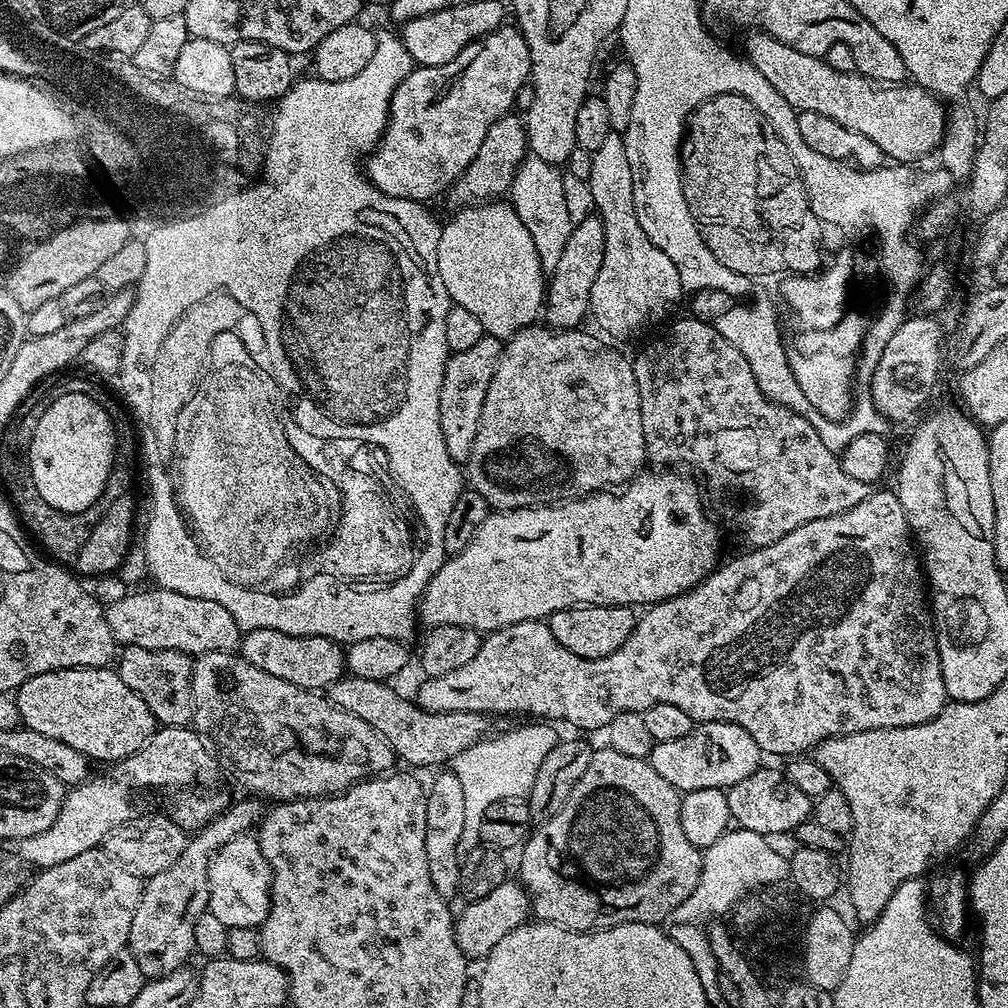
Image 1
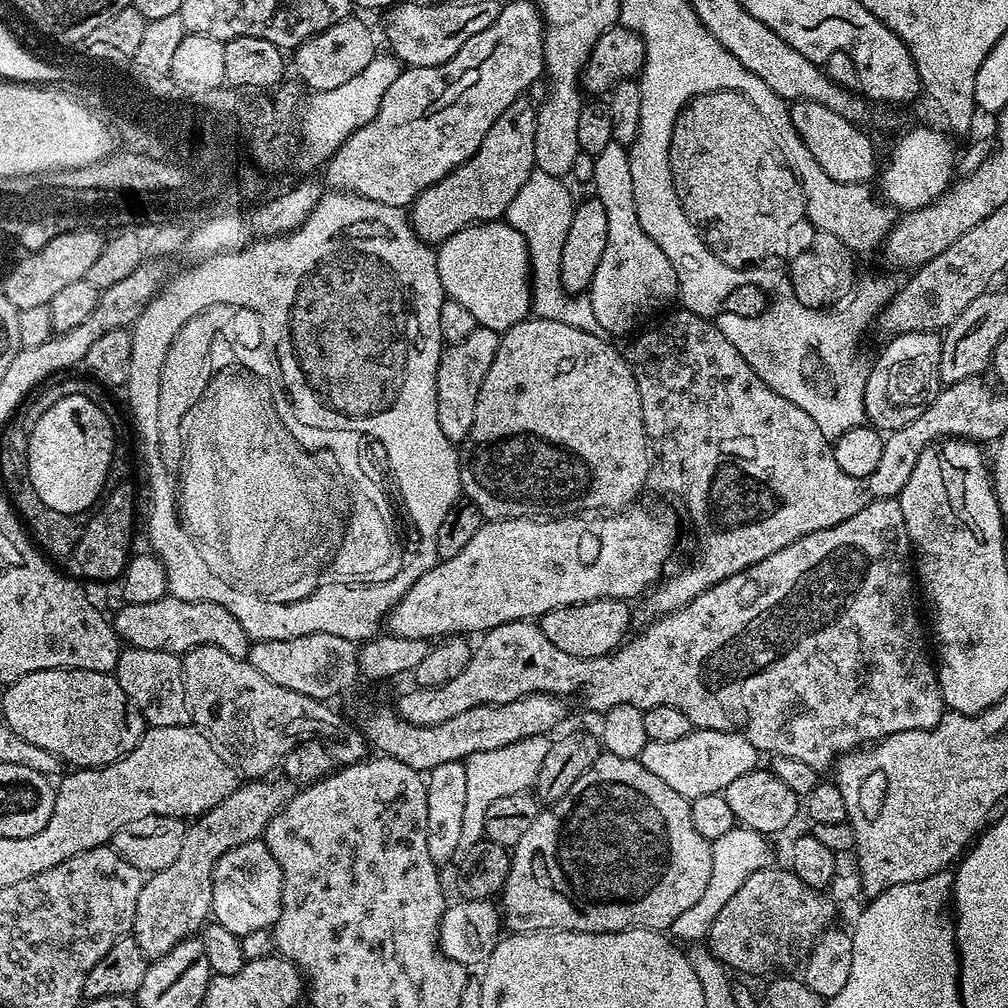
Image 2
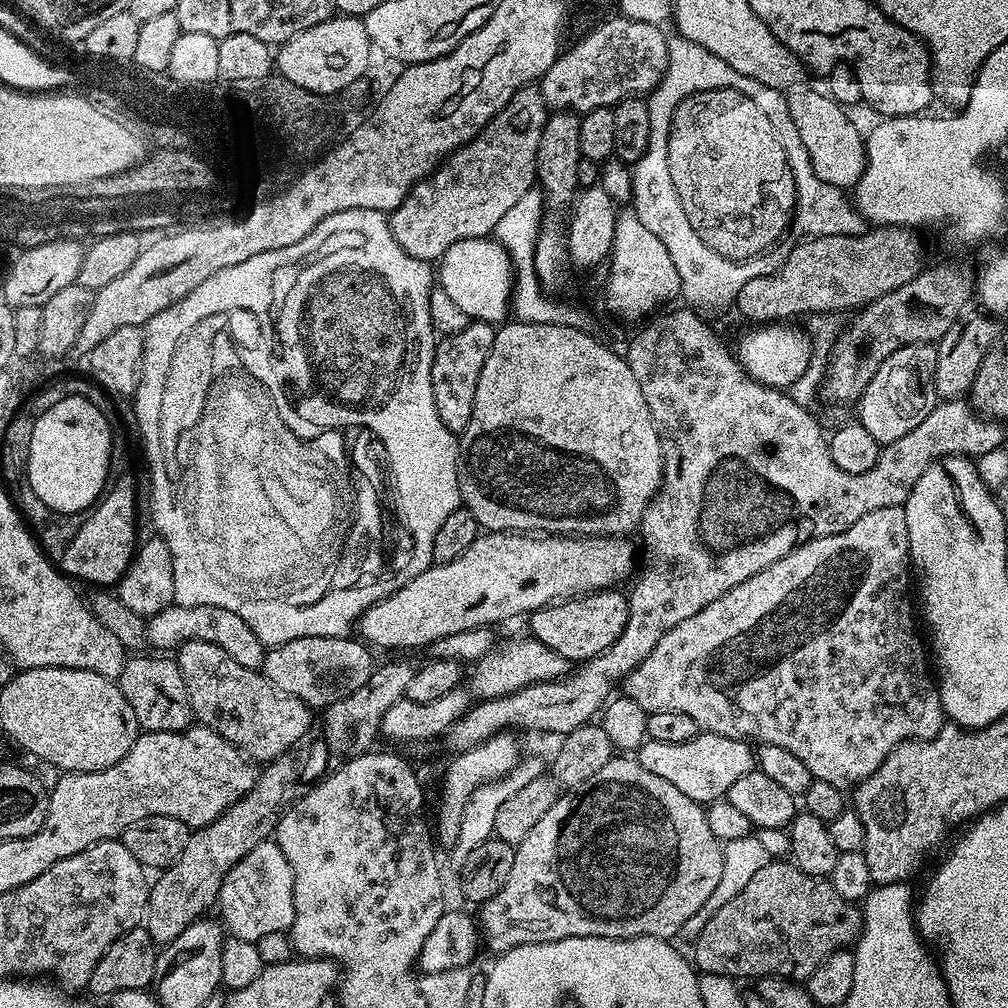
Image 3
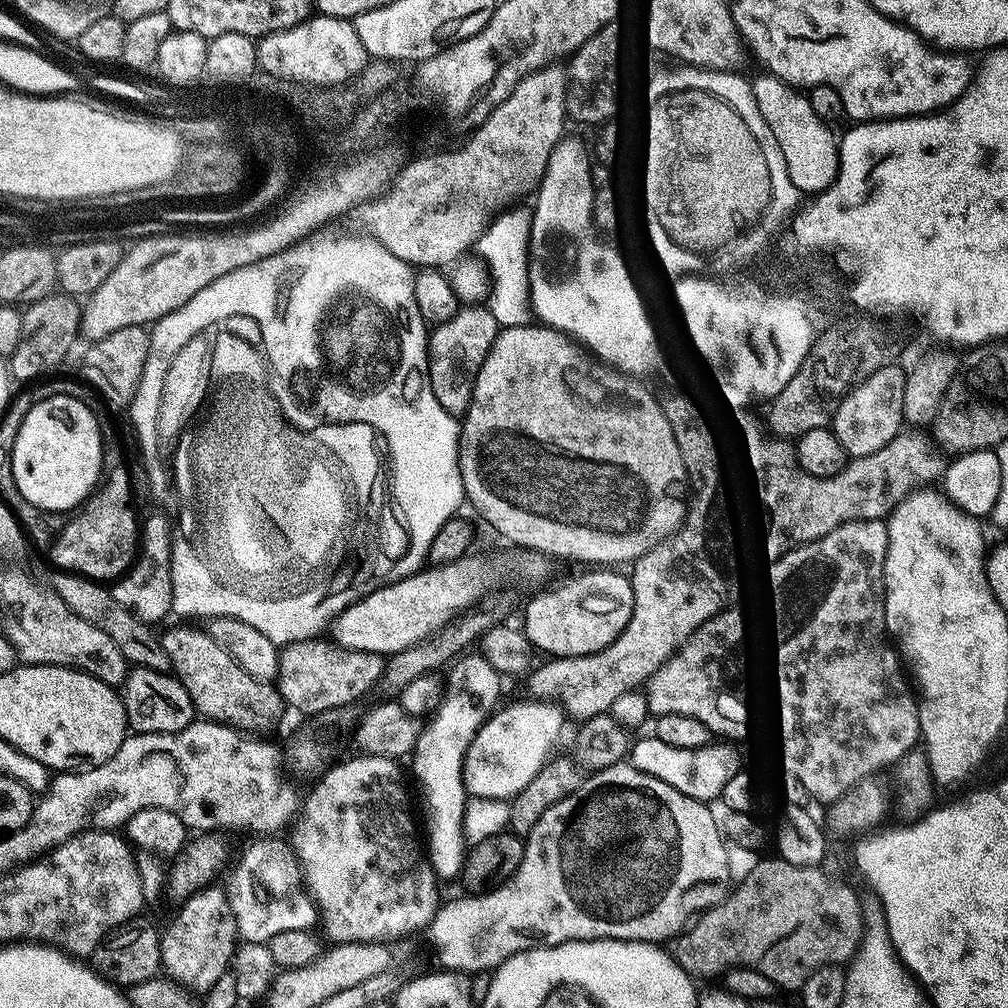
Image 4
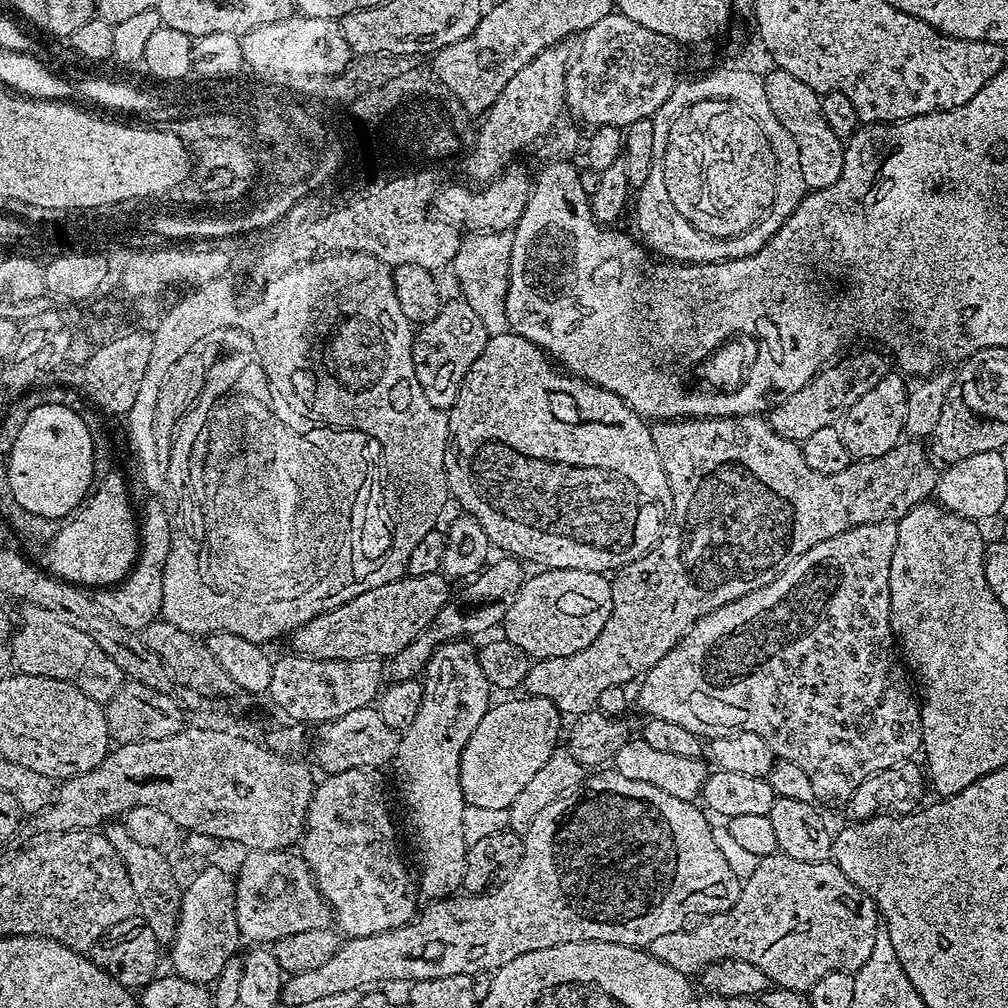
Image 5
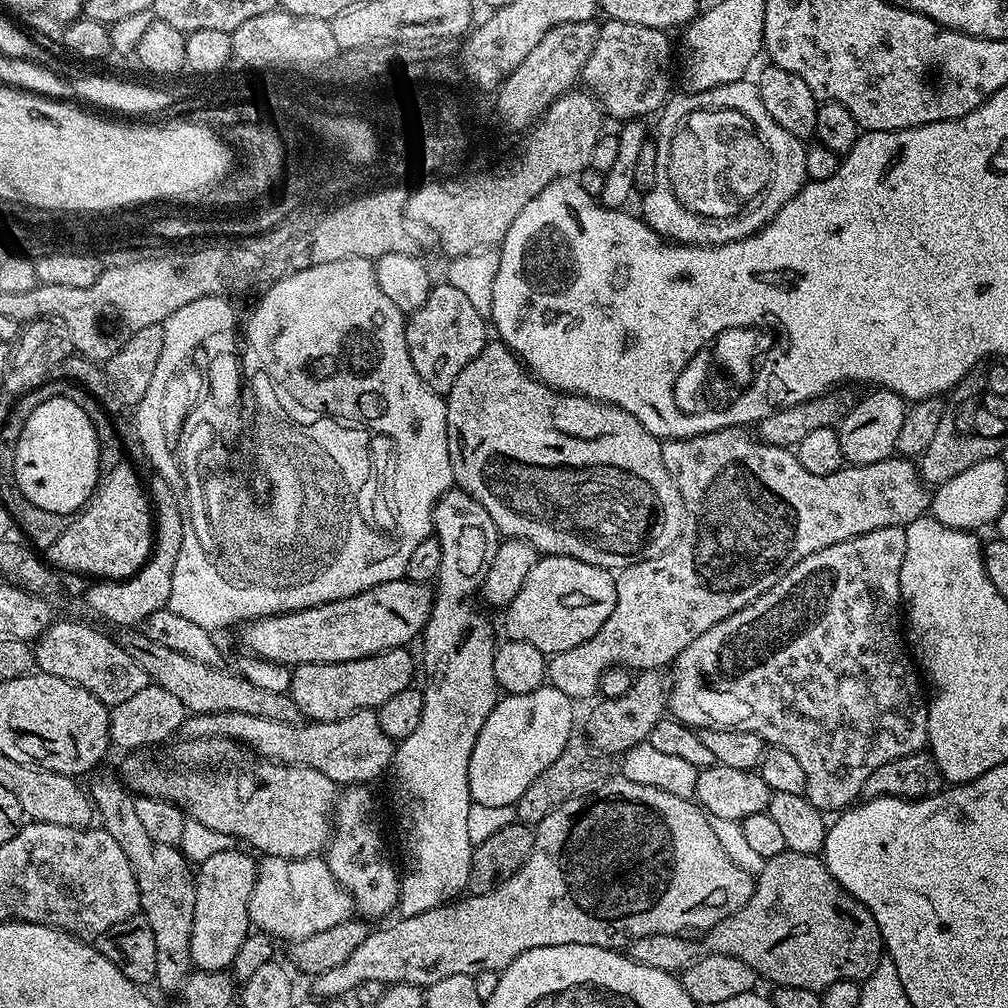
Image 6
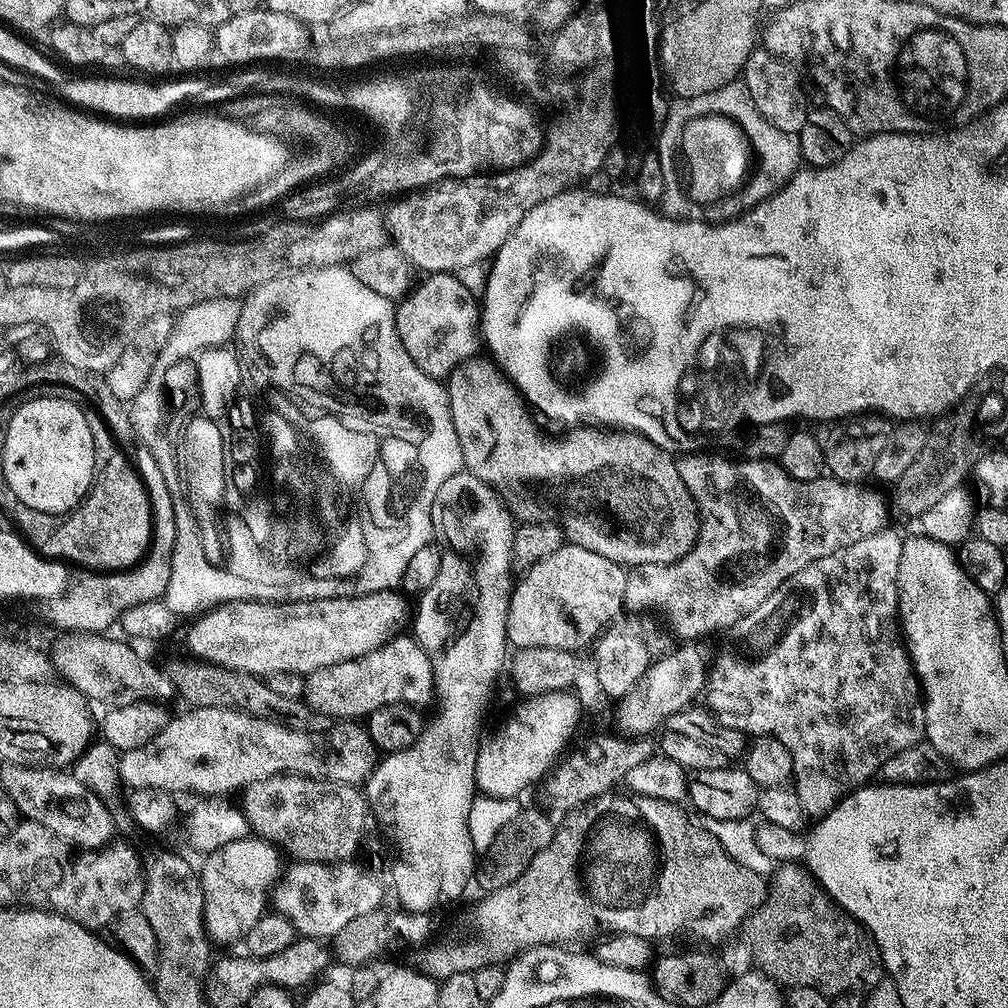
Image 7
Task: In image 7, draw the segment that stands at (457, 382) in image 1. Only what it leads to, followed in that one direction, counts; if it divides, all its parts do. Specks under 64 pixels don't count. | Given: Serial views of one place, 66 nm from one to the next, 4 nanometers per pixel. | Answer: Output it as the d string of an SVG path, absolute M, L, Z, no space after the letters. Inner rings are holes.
M434 272L423 277L424 281L417 283L413 291L396 304L396 329L402 346L406 346L406 354L430 378L443 381L463 360L473 359L477 355L476 343L482 340L478 331L480 326L481 309L477 297L466 289L456 274L451 272Z

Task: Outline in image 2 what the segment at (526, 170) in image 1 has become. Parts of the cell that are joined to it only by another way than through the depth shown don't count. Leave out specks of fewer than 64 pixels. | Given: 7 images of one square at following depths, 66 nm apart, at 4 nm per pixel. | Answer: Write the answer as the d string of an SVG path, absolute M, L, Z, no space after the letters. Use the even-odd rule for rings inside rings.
M540 169L533 172L522 185L522 189L514 196L507 208L505 221L516 229L525 239L531 264L531 287L533 315L550 321L565 322L575 329L584 330L588 334L610 342L612 335L603 329L594 315L593 304L586 294L571 296L561 284L562 249L566 244L567 231L573 222L573 210L576 205L563 179L546 174Z

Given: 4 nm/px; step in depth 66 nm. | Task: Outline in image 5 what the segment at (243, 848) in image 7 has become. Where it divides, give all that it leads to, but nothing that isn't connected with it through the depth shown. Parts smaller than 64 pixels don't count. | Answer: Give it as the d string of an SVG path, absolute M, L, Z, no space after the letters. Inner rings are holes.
M206 868L183 889L180 900L180 924L176 927L176 936L170 941L172 948L172 968L175 975L186 978L195 984L211 985L222 974L222 966L237 955L236 947L242 944L236 917L236 881L233 873L224 868Z

